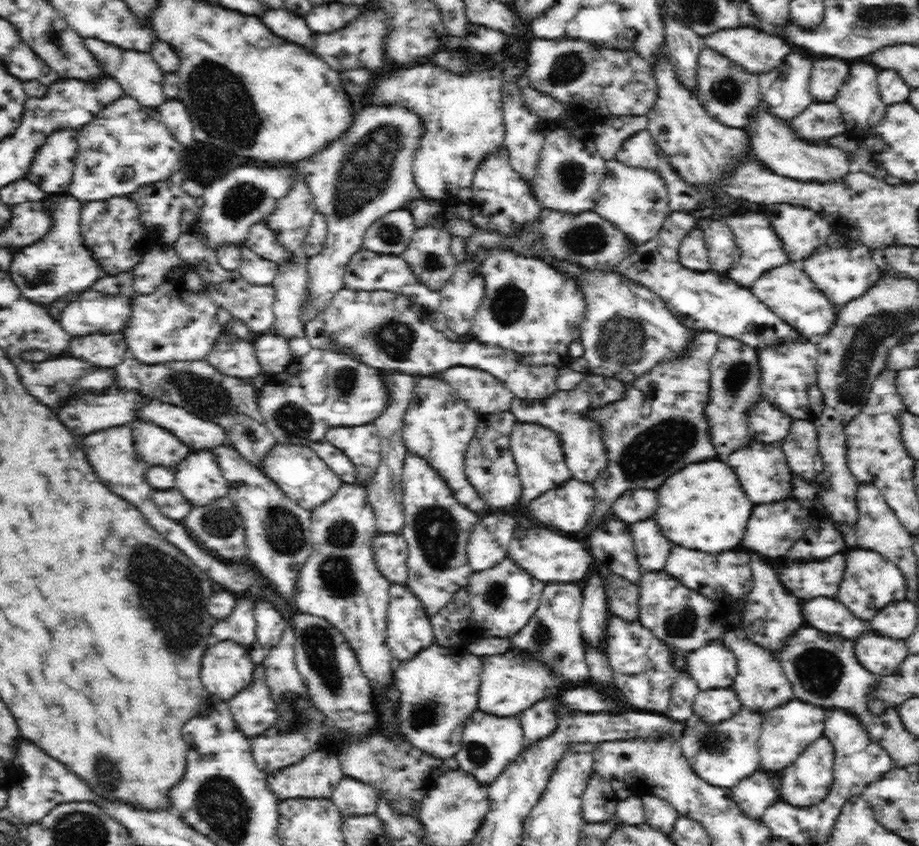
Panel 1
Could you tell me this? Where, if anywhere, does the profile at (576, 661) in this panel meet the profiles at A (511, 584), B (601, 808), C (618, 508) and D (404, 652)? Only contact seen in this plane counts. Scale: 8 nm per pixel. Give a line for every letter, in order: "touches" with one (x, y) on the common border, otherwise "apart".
A: touches (531, 616)
B: apart
C: apart
D: apart

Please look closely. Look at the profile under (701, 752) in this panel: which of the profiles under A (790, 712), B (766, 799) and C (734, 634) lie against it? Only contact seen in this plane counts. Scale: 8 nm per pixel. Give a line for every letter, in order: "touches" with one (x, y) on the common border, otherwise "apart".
A: touches (758, 743)
B: touches (746, 778)
C: touches (751, 710)

